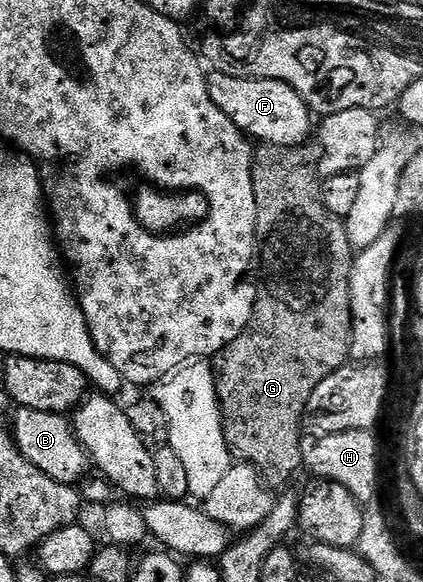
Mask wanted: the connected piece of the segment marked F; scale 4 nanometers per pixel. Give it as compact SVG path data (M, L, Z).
M215 71L207 74L210 99L253 142L266 145L303 146L304 140L314 133L314 114L307 103L290 87L274 79L261 77L231 77Z

